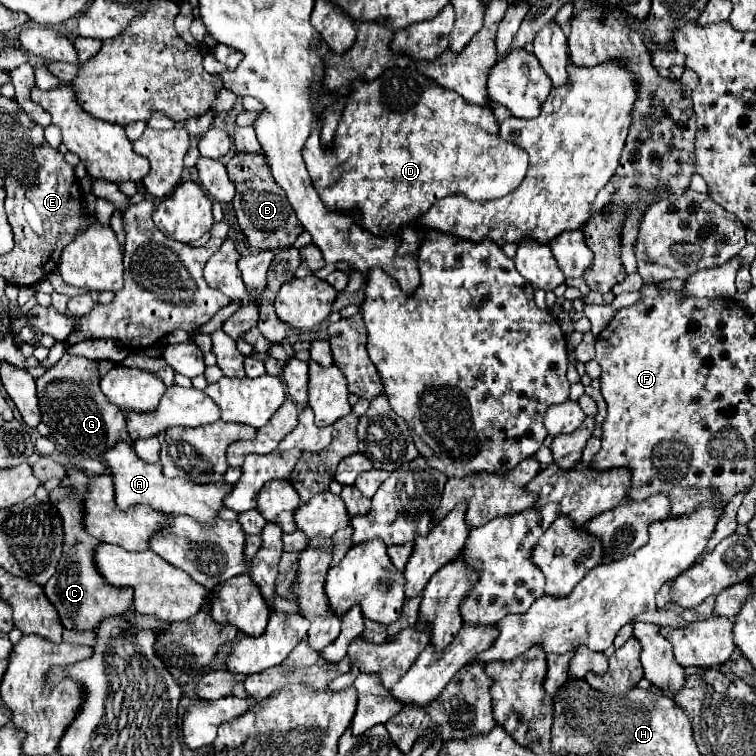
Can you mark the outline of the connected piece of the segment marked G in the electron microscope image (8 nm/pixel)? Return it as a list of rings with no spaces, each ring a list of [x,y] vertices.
[[[64,355],[54,367],[36,379],[38,401],[42,411],[42,421],[50,427],[50,439],[64,451],[76,451],[76,455],[102,457],[118,441],[132,445],[126,431],[126,419],[104,399],[100,391],[100,375],[96,363],[84,357]]]

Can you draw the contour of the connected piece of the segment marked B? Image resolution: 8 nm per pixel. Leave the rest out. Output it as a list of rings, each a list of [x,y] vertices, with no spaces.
[[[236,153],[226,163],[226,169],[228,169],[230,179],[236,185],[236,197],[232,201],[232,207],[248,243],[258,251],[290,247],[296,241],[296,237],[304,231],[304,227],[296,219],[296,213],[292,211],[292,205],[288,203],[284,191],[272,179],[270,167],[264,155],[262,153]]]

